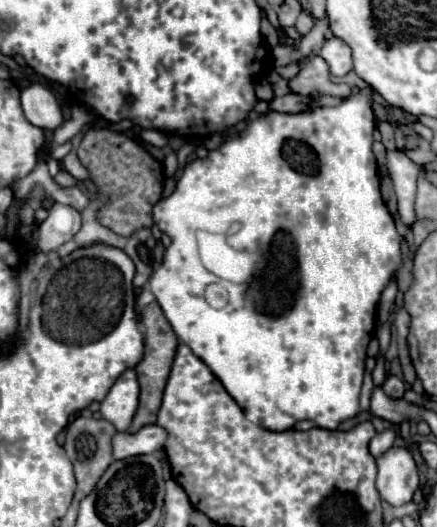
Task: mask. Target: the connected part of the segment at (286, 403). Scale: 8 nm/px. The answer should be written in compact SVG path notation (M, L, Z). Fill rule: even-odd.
M361 90L355 96L345 98L339 106L323 106L323 108L313 108L313 110L305 110L299 114L281 114L281 112L261 114L255 120L249 120L243 132L237 132L237 134L229 136L227 140L223 140L223 144L219 148L211 150L205 158L197 158L197 160L189 162L183 168L181 178L177 180L175 192L167 200L161 200L153 208L153 220L161 228L161 232L165 232L171 238L171 246L165 250L163 262L159 264L159 268L153 270L153 274L149 278L151 292L155 294L161 310L165 312L165 318L173 326L177 338L181 342L185 342L193 350L193 354L197 358L201 358L213 370L213 374L221 380L225 390L241 406L241 410L245 412L245 418L249 422L265 428L265 430L273 430L273 432L291 430L295 426L295 422L299 422L299 420L313 420L321 428L335 430L343 420L355 418L361 412L359 392L361 392L363 374L365 374L365 348L367 348L367 342L371 340L371 334L375 330L377 304L379 304L381 292L387 288L387 284L391 280L397 278L397 272L403 264L403 260L401 260L401 236L399 236L395 222L393 222L393 216L389 214L389 210L383 202L383 196L381 196L377 160L375 160L373 150L371 150L373 130L375 130L375 118L373 118L373 110L371 110L371 94L367 90ZM231 224L239 224L241 228L251 230L249 236L251 236L253 244L251 244L251 248L241 248L241 250L249 250L249 252L263 250L265 254L271 256L271 260L267 260L263 264L263 268L259 270L261 272L259 278L263 276L263 272L271 270L273 278L279 278L279 284L277 284L279 292L269 292L269 296L267 296L261 290L259 278L255 278L253 284L233 284L233 282L221 280L201 264L201 260L197 256L197 236L195 236L197 230L227 232L231 228ZM213 282L225 286L229 292L229 302L221 310L215 310L205 302L205 288Z

